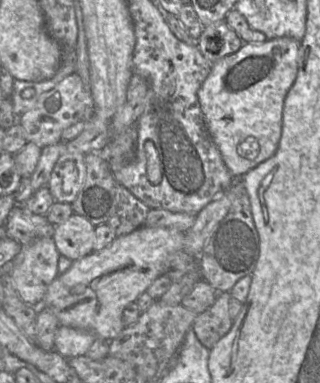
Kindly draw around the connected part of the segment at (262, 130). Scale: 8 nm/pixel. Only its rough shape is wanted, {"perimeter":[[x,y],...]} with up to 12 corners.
{"perimeter":[[300,41],[244,43],[198,91],[233,177],[272,157]]}

